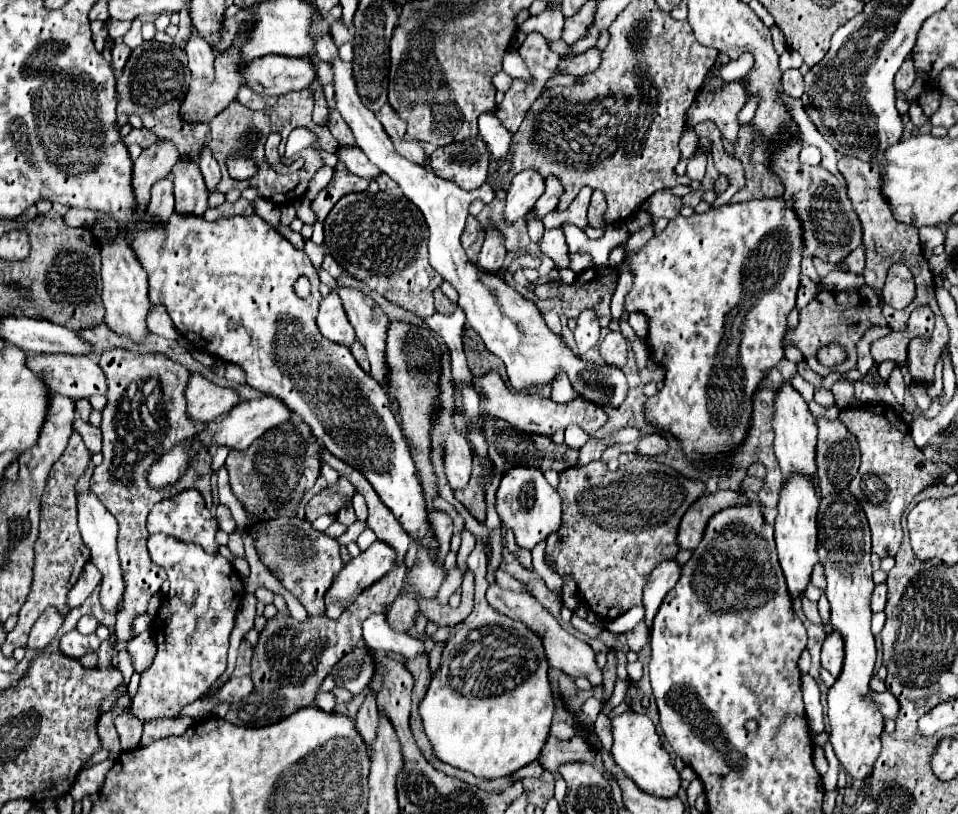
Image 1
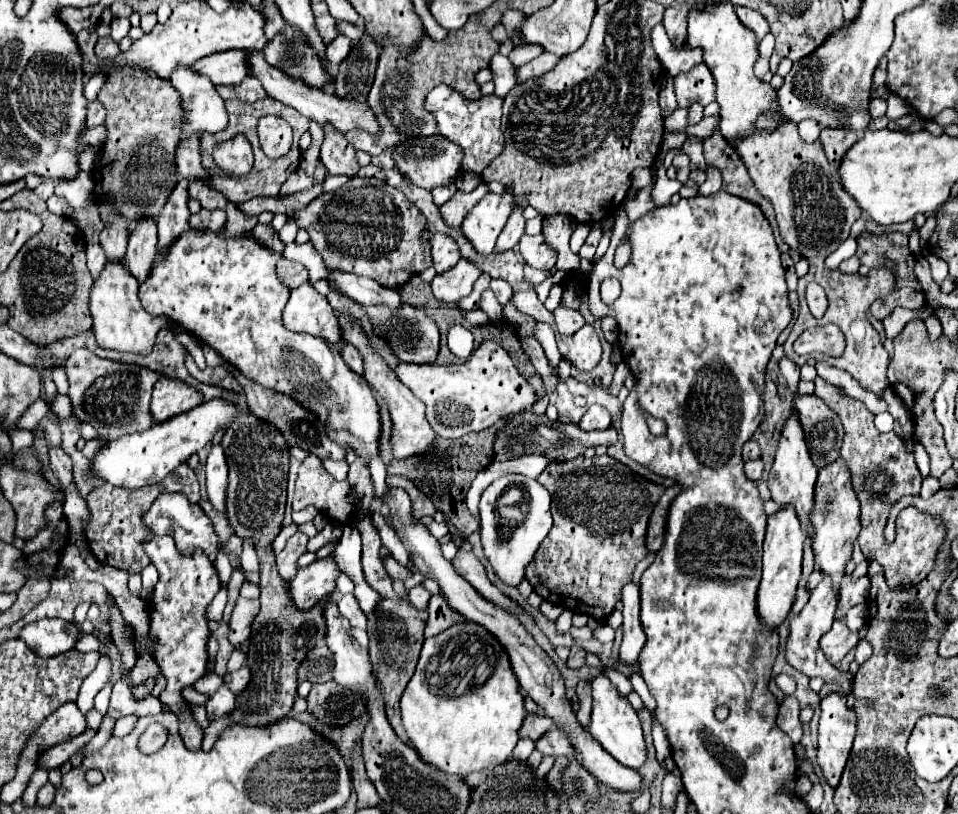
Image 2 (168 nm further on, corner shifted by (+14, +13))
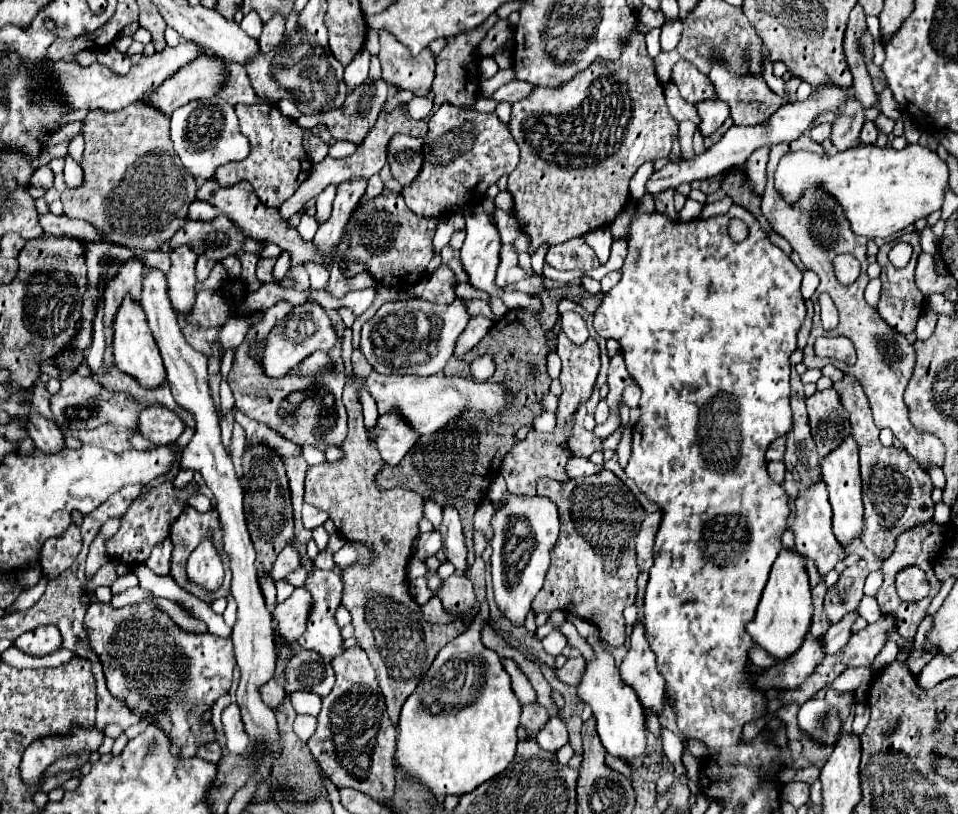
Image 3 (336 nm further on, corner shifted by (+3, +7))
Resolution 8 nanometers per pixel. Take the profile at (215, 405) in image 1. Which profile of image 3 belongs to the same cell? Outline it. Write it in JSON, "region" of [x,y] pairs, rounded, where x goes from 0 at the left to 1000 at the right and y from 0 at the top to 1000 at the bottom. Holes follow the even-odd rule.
{"region":[[[156,498],[153,502],[147,505],[145,532],[162,547],[185,542],[191,527],[193,527],[193,517],[183,505],[170,498]]]}

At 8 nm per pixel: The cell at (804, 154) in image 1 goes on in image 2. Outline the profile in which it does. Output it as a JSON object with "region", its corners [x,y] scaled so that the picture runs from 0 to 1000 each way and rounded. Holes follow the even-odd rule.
{"region":[[[839,146],[837,151],[833,151],[833,158],[835,158],[835,166],[837,171],[841,171],[843,176],[850,176],[856,166],[856,154],[848,146]]]}

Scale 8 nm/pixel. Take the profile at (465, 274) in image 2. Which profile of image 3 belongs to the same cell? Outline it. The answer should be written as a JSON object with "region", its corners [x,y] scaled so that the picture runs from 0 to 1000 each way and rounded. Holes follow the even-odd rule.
{"region":[[[481,365],[473,372],[448,372],[444,367],[400,372],[389,392],[379,399],[377,424],[381,441],[400,461],[454,461],[475,431],[475,419],[490,397],[487,375]]]}

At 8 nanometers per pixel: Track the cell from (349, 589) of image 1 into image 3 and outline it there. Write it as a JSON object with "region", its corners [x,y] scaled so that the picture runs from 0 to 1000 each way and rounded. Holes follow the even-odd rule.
{"region":[[[318,721],[308,724],[302,736],[297,736],[287,746],[285,760],[289,763],[289,775],[297,787],[308,790],[318,778],[325,746],[327,733]]]}

